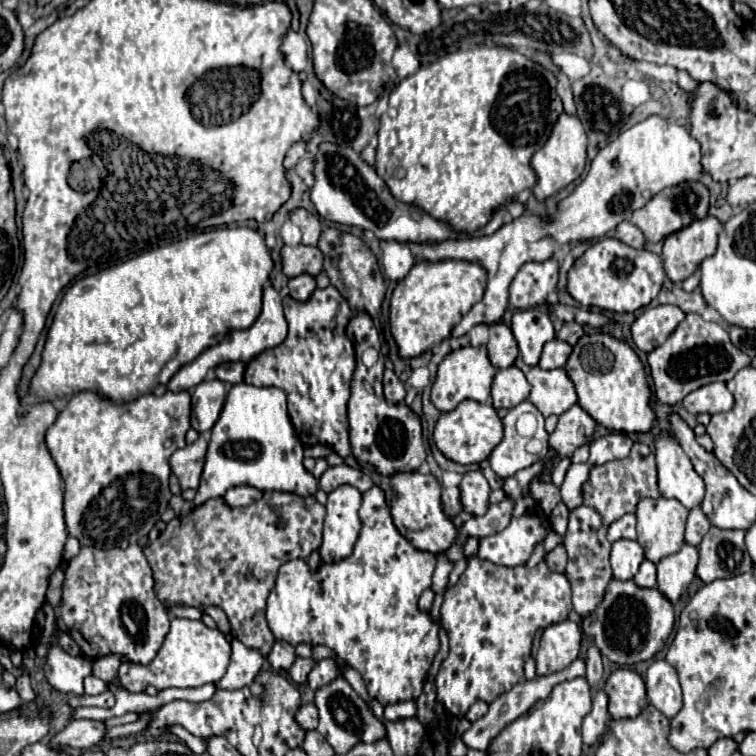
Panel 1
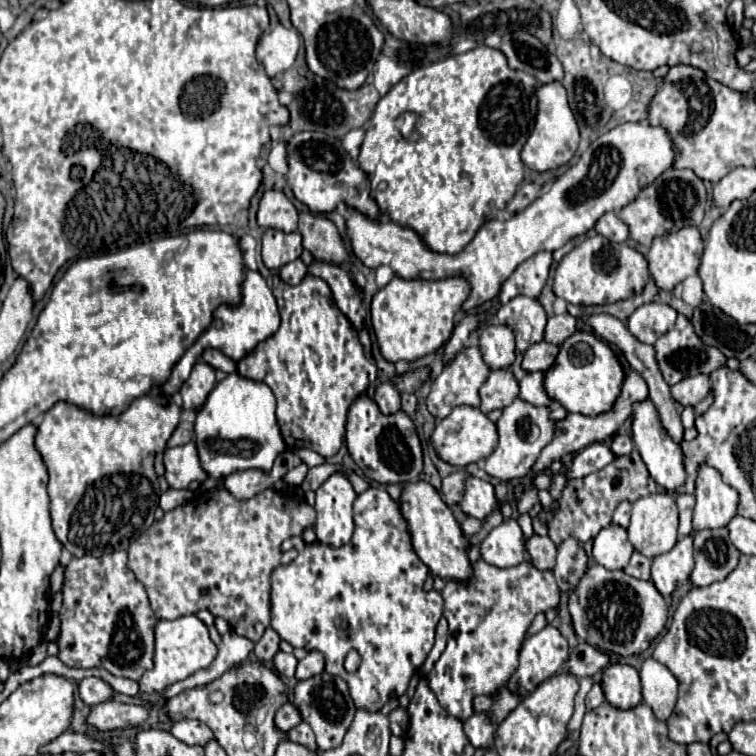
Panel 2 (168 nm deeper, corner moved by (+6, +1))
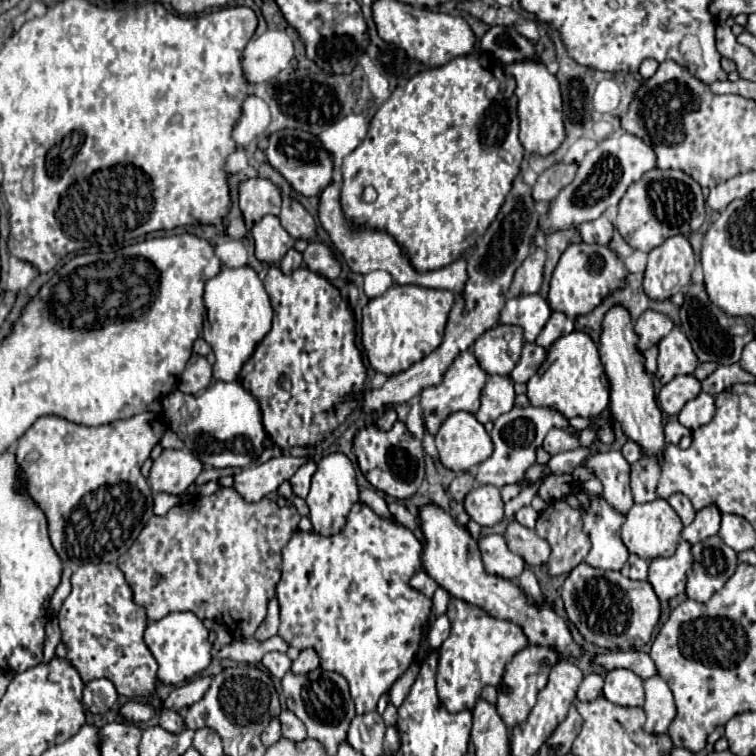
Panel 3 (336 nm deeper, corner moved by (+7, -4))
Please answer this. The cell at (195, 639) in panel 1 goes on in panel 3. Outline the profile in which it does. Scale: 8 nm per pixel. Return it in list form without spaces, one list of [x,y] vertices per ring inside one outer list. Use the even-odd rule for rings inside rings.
[[[169,613],[159,621],[151,621],[145,629],[145,643],[159,663],[157,677],[165,685],[179,685],[197,677],[211,663],[211,643],[207,639],[209,631],[195,613]]]

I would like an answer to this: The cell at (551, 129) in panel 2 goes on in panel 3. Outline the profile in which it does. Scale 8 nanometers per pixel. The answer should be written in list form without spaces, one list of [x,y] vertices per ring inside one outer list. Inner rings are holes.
[[[517,61],[503,65],[505,75],[511,75],[515,79],[515,95],[519,99],[517,103],[517,115],[519,115],[519,141],[525,147],[525,151],[537,153],[537,155],[549,155],[555,151],[563,139],[565,139],[565,127],[561,117],[561,91],[559,81],[555,75],[547,71],[543,61]]]

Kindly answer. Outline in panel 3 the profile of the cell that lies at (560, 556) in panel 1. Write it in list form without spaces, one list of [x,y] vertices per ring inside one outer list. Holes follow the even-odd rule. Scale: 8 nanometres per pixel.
[[[511,521],[503,533],[507,547],[521,555],[525,559],[527,565],[545,565],[549,555],[551,555],[551,547],[545,539],[537,537],[537,533],[533,529],[527,529],[523,525],[519,525],[517,521]]]

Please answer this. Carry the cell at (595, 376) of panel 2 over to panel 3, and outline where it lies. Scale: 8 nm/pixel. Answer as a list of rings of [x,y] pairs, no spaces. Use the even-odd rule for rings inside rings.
[[[573,331],[559,337],[549,349],[541,369],[527,383],[527,397],[531,405],[557,409],[565,419],[571,417],[597,417],[609,407],[609,385],[601,381],[605,377],[603,363],[599,359],[597,345],[587,333]]]

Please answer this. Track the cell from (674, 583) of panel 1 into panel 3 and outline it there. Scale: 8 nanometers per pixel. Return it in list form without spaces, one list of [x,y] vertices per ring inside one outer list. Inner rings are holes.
[[[681,541],[671,557],[655,557],[649,563],[649,583],[653,585],[663,607],[667,607],[669,599],[685,591],[687,571],[691,569],[691,563],[693,555],[687,541]]]

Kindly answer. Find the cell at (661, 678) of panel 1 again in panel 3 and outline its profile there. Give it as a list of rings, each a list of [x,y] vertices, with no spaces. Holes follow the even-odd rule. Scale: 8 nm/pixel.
[[[651,677],[645,683],[645,713],[647,721],[643,729],[653,735],[663,735],[667,733],[671,721],[675,719],[675,701],[669,685],[659,677]]]

